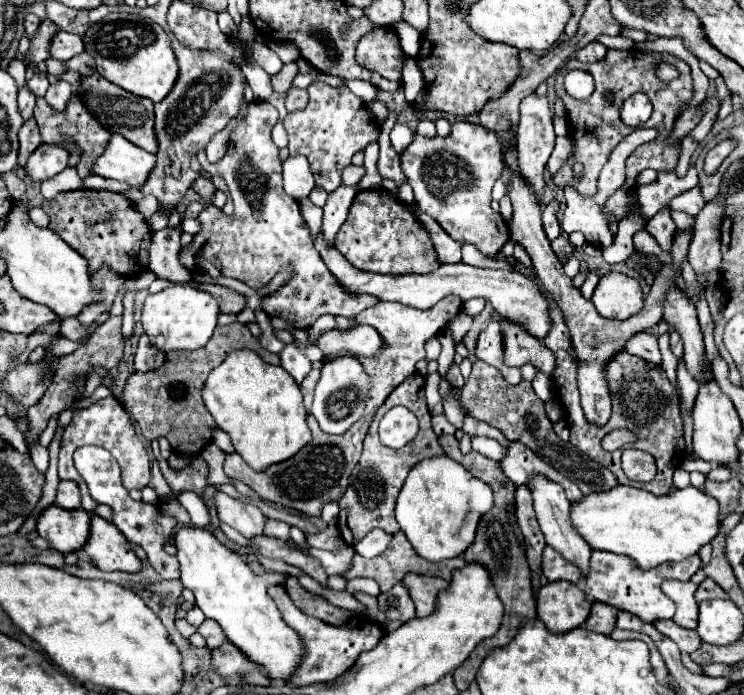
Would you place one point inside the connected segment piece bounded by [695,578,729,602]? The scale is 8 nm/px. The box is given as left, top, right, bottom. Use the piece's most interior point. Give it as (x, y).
(707, 589)

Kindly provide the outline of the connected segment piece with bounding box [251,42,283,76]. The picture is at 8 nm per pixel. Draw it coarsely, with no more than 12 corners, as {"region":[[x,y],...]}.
{"region":[[261,42],[251,44],[251,58],[267,72],[283,66],[279,56]]}

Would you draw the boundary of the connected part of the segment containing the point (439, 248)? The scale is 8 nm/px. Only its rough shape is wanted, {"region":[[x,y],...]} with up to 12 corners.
{"region":[[415,206],[429,228],[441,264],[461,262],[461,246],[431,216]]}

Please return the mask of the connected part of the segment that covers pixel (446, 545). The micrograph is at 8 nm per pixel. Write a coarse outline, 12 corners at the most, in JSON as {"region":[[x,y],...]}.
{"region":[[449,456],[415,464],[395,516],[441,562],[473,542],[493,488]]}

